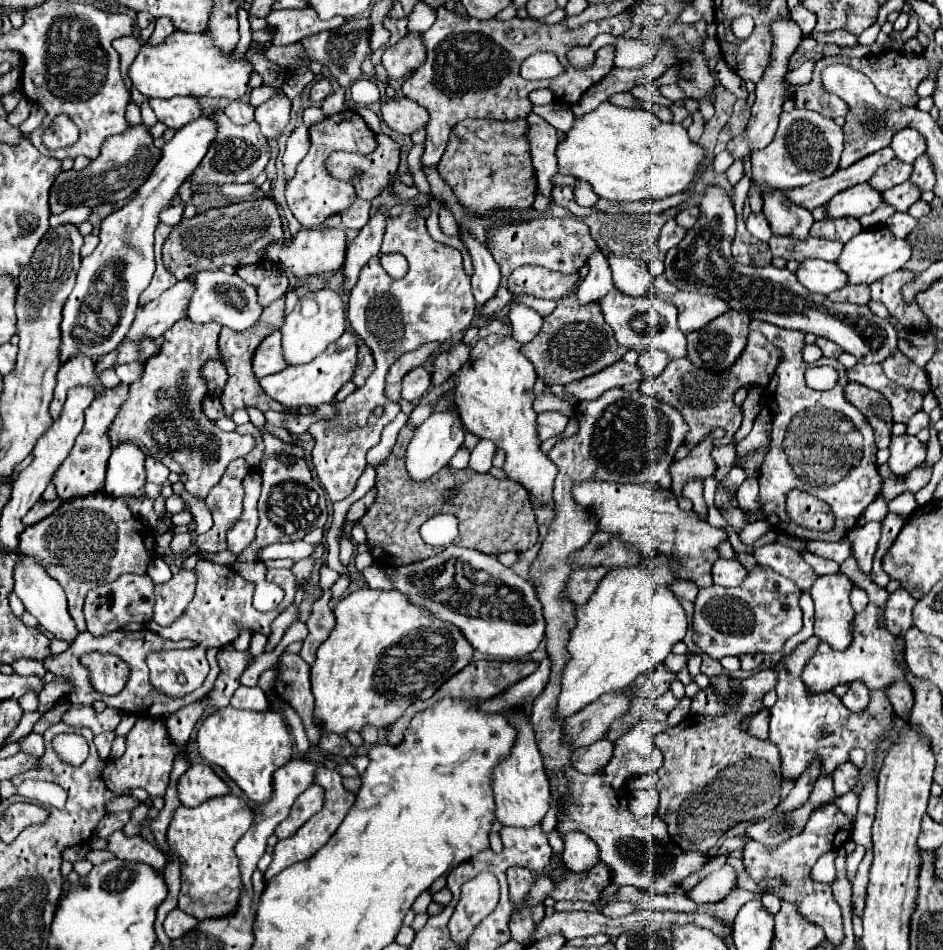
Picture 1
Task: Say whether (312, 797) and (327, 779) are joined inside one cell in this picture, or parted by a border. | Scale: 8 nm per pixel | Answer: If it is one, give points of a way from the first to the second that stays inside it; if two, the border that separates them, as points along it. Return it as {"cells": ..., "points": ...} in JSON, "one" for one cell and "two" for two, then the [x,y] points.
{"cells":"two","points":[[278,840],[284,840],[293,836],[311,816],[314,816],[323,807],[324,791],[322,791],[318,784],[314,783]]}

